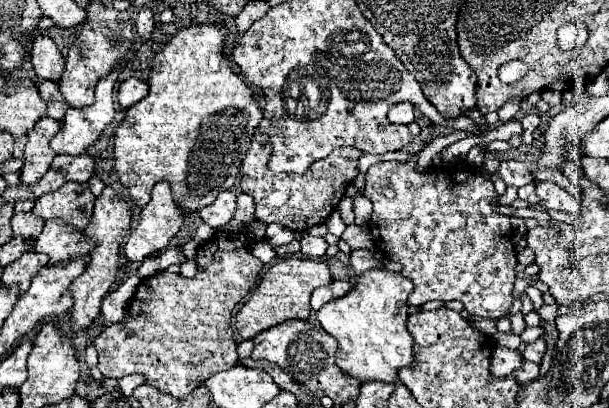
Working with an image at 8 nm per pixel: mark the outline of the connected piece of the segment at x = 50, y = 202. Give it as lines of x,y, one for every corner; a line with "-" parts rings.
66,182
62,188
46,192
42,198
38,198
32,212
44,220
62,218
72,222
78,230
84,230
92,218
94,200
96,198
92,196
88,184

